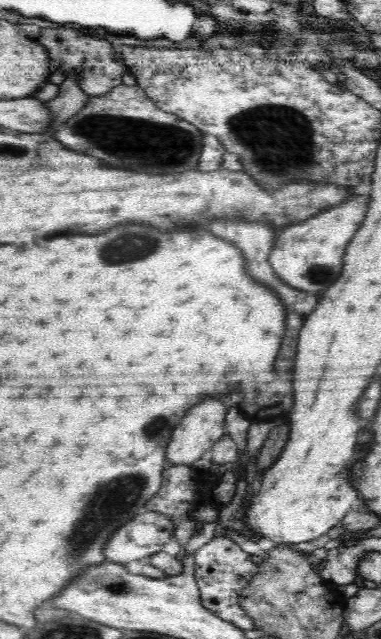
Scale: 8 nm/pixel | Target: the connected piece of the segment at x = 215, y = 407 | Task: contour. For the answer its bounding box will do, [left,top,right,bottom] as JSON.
[166,398,227,467]

